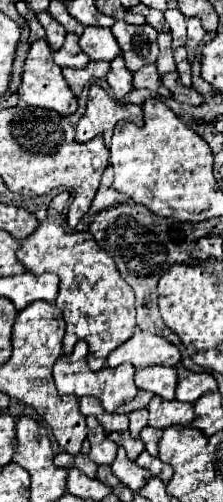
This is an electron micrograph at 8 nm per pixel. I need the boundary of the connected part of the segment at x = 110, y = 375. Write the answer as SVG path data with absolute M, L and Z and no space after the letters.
M77 341L73 353L59 357L57 363L53 365L53 379L55 379L57 391L61 395L75 395L75 397L91 395L101 401L105 411L115 411L119 405L129 403L137 395L137 387L133 383L133 373L135 373L135 367L129 363L123 363L115 369L103 367L99 371L91 371L87 367L87 343L85 341Z

